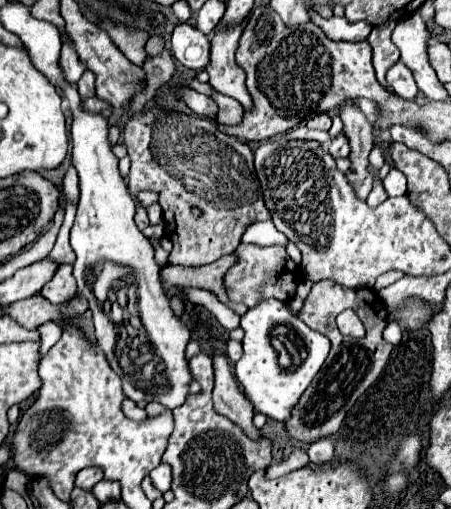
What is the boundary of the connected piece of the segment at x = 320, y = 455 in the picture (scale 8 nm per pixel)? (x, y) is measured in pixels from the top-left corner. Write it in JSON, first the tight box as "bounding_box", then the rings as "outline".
{"bounding_box":[307,438,333,466],"outline":[[[321,438],[321,440],[313,442],[313,444],[309,444],[307,454],[309,454],[313,466],[327,464],[331,460],[331,456],[333,456],[333,442],[331,442],[331,438]]]}

